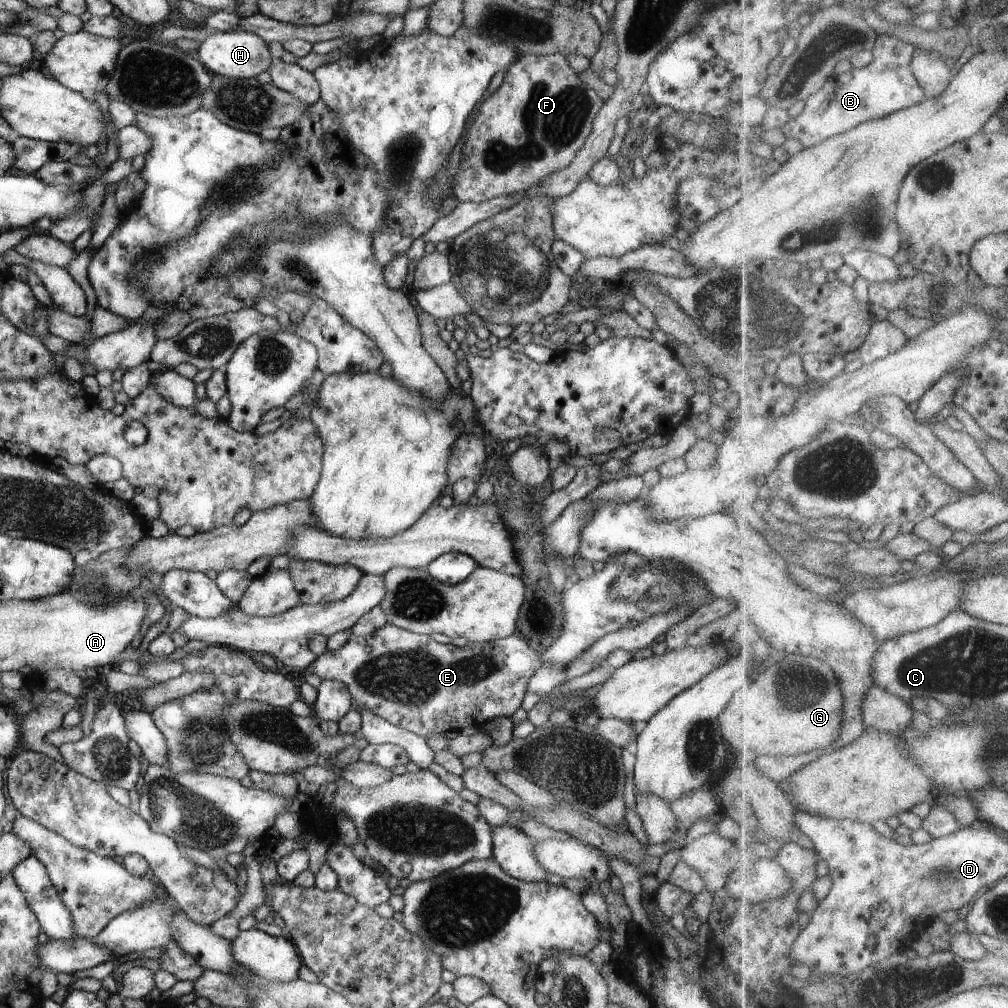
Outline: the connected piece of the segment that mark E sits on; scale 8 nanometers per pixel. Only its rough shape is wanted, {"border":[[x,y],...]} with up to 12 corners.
{"border":[[387,622],[302,674],[420,738],[511,718],[544,664]]}

